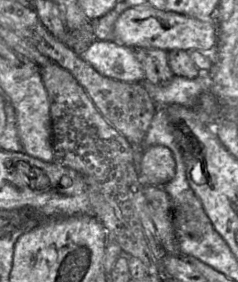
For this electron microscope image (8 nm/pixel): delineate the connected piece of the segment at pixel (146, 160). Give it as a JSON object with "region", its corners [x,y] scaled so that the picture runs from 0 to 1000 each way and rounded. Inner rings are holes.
{"region":[[[681,514],[613,525],[592,557],[588,642],[605,656],[685,660],[735,624],[739,574],[714,528]]]}

